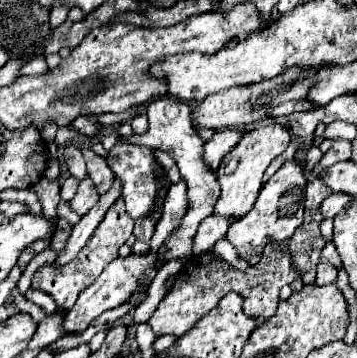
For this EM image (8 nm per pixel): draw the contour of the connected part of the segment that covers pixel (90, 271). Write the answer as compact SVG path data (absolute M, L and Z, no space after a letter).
M117 199L111 205L111 209L107 211L105 219L93 231L91 239L87 241L83 251L79 251L79 255L67 267L59 267L59 269L55 269L53 265L41 267L33 275L31 287L49 293L57 301L59 309L71 309L75 305L75 299L79 297L79 293L85 291L103 273L107 263L111 263L113 259L119 257L119 247L129 239L131 233L133 233L133 219L127 215L123 199Z

